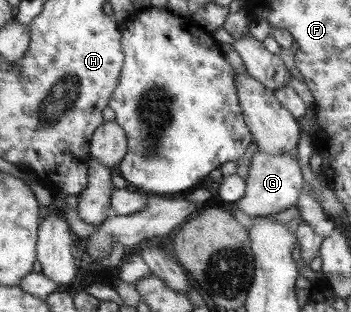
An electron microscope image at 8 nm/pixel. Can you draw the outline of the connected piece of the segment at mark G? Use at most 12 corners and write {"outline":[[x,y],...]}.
{"outline":[[298,152],[252,157],[245,195],[250,217],[293,207],[303,191]]}

